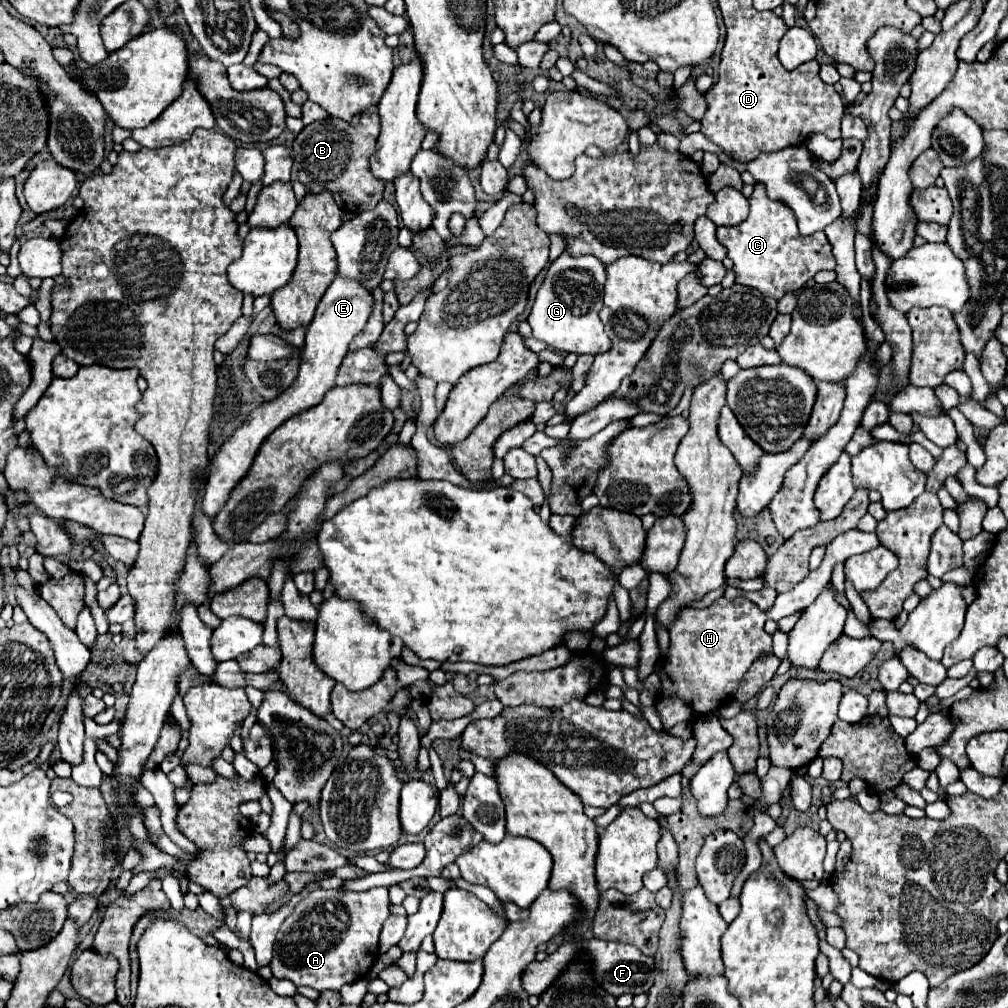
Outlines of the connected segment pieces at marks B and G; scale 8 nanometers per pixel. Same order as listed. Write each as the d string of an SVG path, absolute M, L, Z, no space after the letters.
M364 112L360 124L352 126L338 118L328 118L324 122L314 122L306 126L292 144L292 158L298 172L298 180L306 186L308 192L330 190L336 204L344 212L364 212L372 210L384 192L370 168L368 160L376 148L376 138L380 132L380 118L376 112Z
M562 256L550 266L544 284L540 286L528 324L532 326L532 336L546 342L558 352L572 354L604 354L612 348L610 338L604 332L604 324L598 318L602 310L602 292L606 282L606 268L594 256Z

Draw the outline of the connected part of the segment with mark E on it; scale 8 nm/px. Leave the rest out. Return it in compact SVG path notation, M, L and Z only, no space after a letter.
M340 276L330 284L330 288L326 290L326 294L322 296L316 316L308 326L308 334L306 334L306 342L302 348L302 356L300 356L300 370L296 380L292 382L292 386L282 392L278 398L268 400L264 404L260 404L258 408L254 408L248 418L244 420L242 426L238 426L234 430L234 434L216 450L216 454L212 456L212 466L210 466L210 474L206 480L206 492L202 498L202 512L212 520L216 518L216 514L222 510L222 506L226 504L232 488L236 488L236 484L248 474L256 452L260 450L262 442L270 436L270 432L274 432L284 420L320 404L320 400L324 398L324 394L334 388L334 380L340 368L340 362L344 360L346 352L348 352L348 344L352 342L352 338L364 330L368 316L372 312L374 306L374 298L372 294L364 292L364 288L360 288L360 284L356 284L356 280L340 280Z

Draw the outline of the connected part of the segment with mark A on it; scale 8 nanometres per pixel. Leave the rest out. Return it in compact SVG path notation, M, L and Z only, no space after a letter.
M388 888L366 892L312 890L296 904L276 934L270 962L274 978L286 978L296 986L310 986L320 992L338 990L362 976L366 978L378 960L378 936L388 914Z

